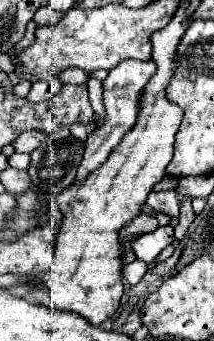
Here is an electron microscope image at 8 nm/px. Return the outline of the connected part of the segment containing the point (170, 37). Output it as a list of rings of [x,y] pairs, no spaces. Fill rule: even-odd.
[[[172,17],[164,29],[152,33],[152,61],[158,71],[152,77],[152,83],[144,89],[136,125],[122,137],[98,171],[90,173],[84,183],[76,183],[56,197],[56,203],[64,213],[64,225],[56,243],[56,263],[52,269],[30,281],[46,287],[54,309],[78,313],[92,325],[100,325],[116,313],[124,291],[120,281],[122,251],[118,231],[142,211],[148,193],[154,183],[166,175],[166,165],[172,159],[172,145],[182,121],[182,109],[166,99],[164,89],[174,71],[172,55],[190,23],[190,17]]]

